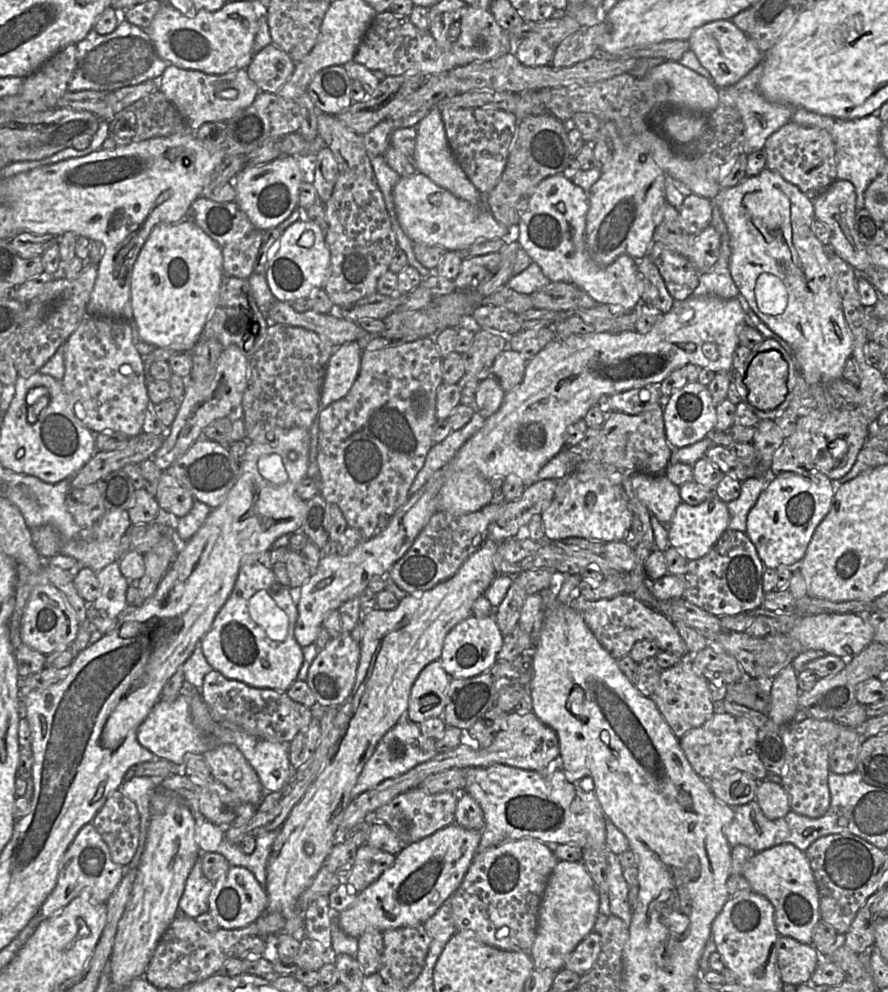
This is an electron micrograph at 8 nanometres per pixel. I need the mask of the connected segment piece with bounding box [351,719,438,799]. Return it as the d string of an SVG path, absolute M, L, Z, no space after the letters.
M401 719L379 741L374 753L364 765L351 791L351 798L354 799L361 793L375 788L381 782L401 776L417 765L435 757L438 754L435 741L423 736L418 724L408 719Z

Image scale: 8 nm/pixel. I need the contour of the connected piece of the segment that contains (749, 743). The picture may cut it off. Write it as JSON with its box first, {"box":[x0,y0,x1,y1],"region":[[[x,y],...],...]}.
{"box":[679,712,768,781],"region":[[[715,712],[703,725],[681,737],[679,742],[692,768],[705,780],[741,771],[763,781],[768,771],[756,752],[757,731],[758,728],[744,718]]]}

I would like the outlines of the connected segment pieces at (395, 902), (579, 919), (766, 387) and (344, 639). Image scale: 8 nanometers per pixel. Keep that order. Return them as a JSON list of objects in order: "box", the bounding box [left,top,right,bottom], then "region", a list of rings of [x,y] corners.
[{"box":[336,823,482,938],"region":[[[456,823],[450,824],[432,835],[410,844],[396,855],[394,864],[365,890],[356,895],[352,905],[336,915],[344,933],[359,938],[367,930],[385,932],[391,929],[423,925],[461,885],[476,854],[482,831],[467,830]]]},{"box":[531,861,600,971],"region":[[[558,861],[539,905],[537,934],[531,953],[535,969],[560,971],[577,945],[593,931],[600,904],[598,888],[582,861]]]},{"box":[745,352,788,411],"region":[[[778,352],[758,354],[745,376],[748,402],[761,411],[777,408],[787,395],[787,379],[788,365]]]},{"box":[306,632,361,707],"region":[[[342,632],[320,650],[311,663],[306,683],[316,701],[324,707],[340,707],[351,694],[357,675],[361,648],[352,637],[351,632]]]}]

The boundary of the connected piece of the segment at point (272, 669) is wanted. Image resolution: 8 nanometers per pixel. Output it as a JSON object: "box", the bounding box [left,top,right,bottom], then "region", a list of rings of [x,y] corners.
{"box":[199,555,303,692],"region":[[[257,555],[243,557],[229,598],[199,644],[208,663],[227,679],[286,692],[303,664],[303,648],[293,634],[297,600],[298,591],[282,585]]]}

